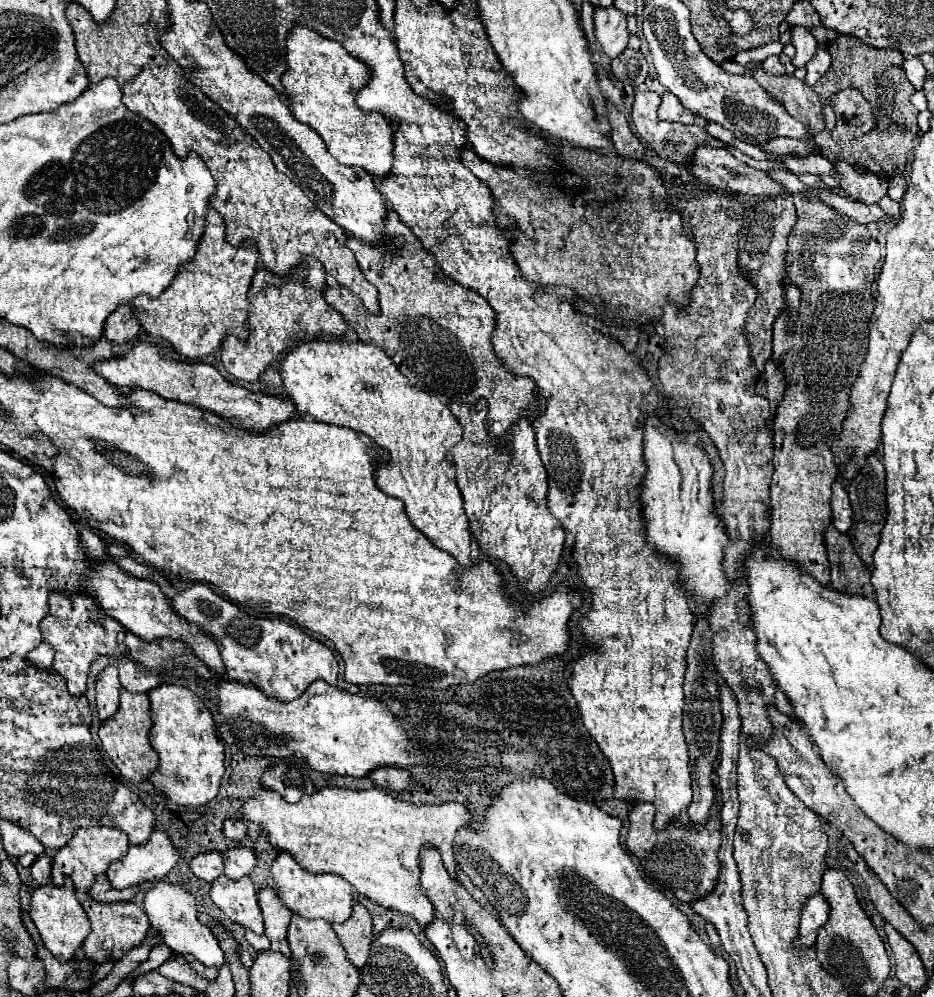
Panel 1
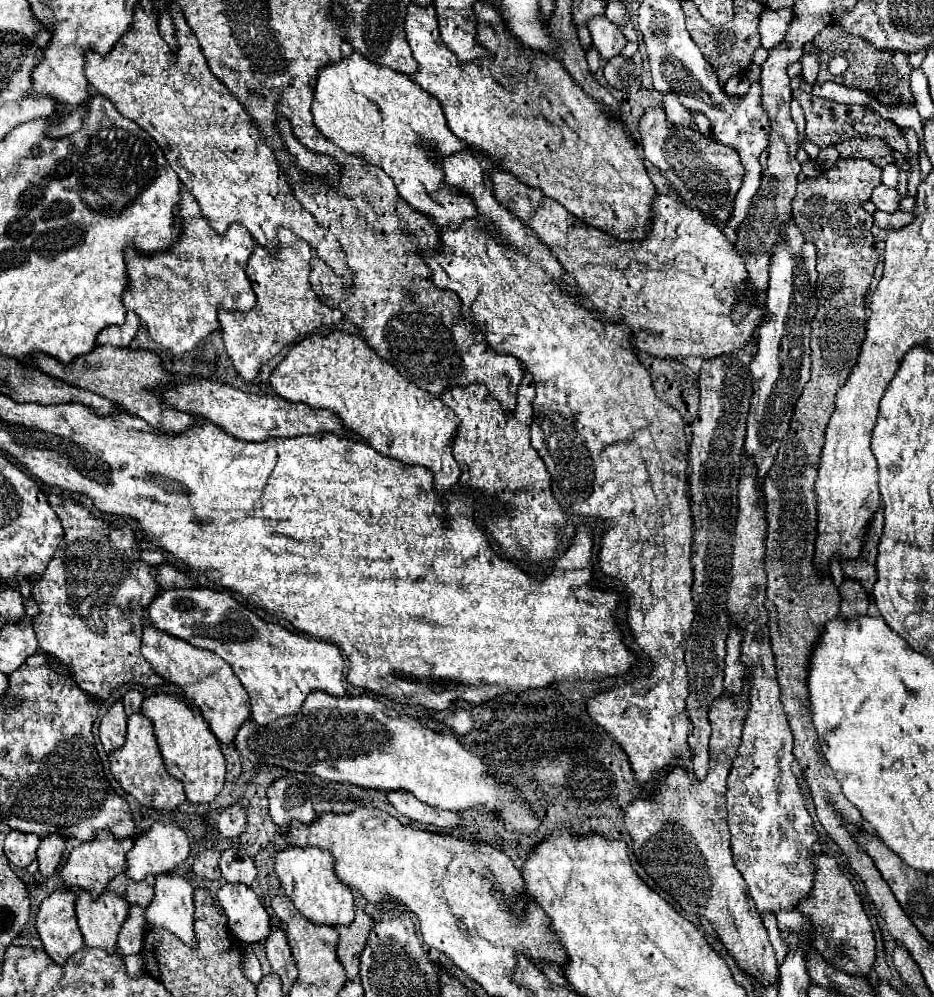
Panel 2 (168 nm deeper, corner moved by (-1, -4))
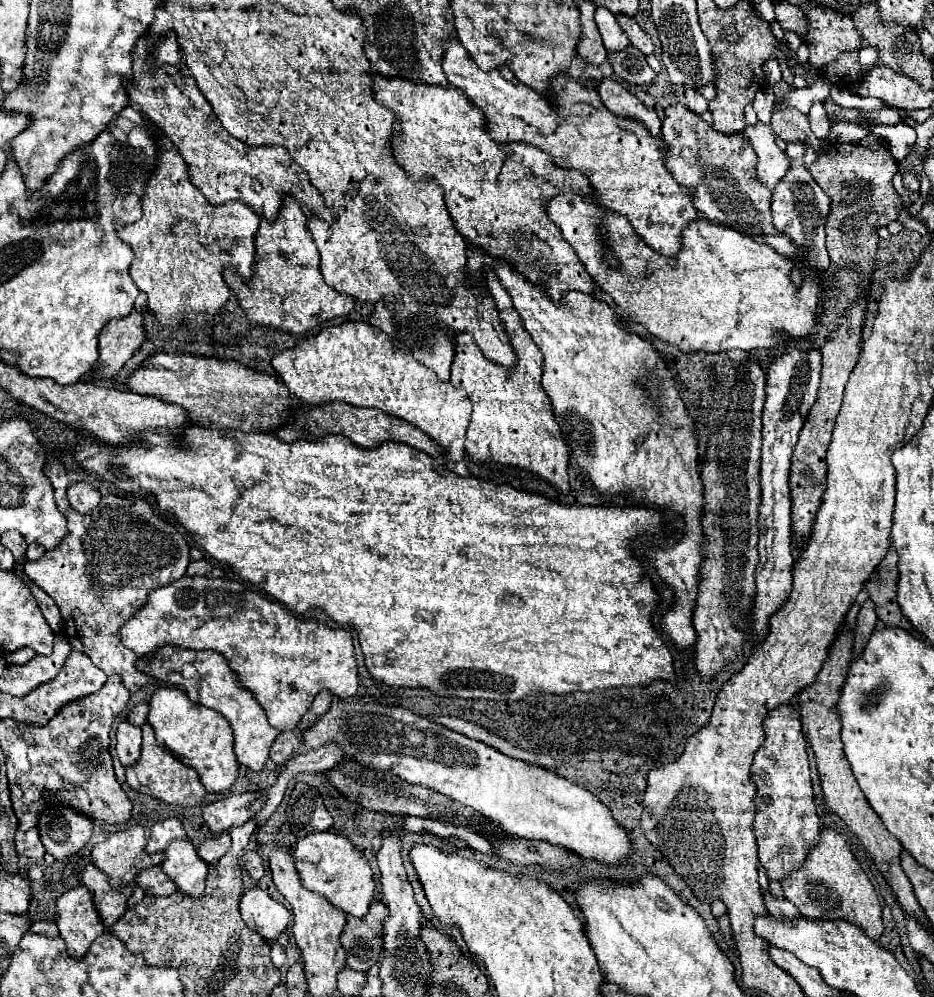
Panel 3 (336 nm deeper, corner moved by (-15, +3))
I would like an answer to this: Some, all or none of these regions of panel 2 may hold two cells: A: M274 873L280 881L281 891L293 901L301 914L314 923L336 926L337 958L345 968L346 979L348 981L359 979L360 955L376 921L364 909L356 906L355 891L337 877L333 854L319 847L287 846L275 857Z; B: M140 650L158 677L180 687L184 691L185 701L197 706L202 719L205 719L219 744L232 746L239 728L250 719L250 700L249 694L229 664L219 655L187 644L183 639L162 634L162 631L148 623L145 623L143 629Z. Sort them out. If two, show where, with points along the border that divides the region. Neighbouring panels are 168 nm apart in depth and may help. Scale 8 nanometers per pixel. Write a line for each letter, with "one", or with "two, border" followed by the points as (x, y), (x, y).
A: two, border (357, 907), (354, 910), (354, 917), (350, 923), (336, 926)
B: one

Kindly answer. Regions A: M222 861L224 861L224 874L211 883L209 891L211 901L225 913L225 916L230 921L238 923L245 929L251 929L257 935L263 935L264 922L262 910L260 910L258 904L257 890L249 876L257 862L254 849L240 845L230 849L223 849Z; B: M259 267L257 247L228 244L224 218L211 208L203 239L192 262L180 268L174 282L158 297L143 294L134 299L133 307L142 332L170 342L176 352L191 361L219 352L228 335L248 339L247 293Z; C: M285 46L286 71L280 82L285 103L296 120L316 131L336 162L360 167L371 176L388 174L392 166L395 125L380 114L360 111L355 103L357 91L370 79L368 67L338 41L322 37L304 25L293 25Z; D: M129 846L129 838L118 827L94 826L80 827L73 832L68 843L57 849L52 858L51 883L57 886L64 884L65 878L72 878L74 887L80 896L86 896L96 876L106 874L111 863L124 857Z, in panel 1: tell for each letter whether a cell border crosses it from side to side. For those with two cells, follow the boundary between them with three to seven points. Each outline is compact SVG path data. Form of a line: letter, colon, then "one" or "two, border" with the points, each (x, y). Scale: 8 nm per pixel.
A: two, border (222, 874), (233, 879), (245, 875), (248, 876)
B: one
C: one
D: one

